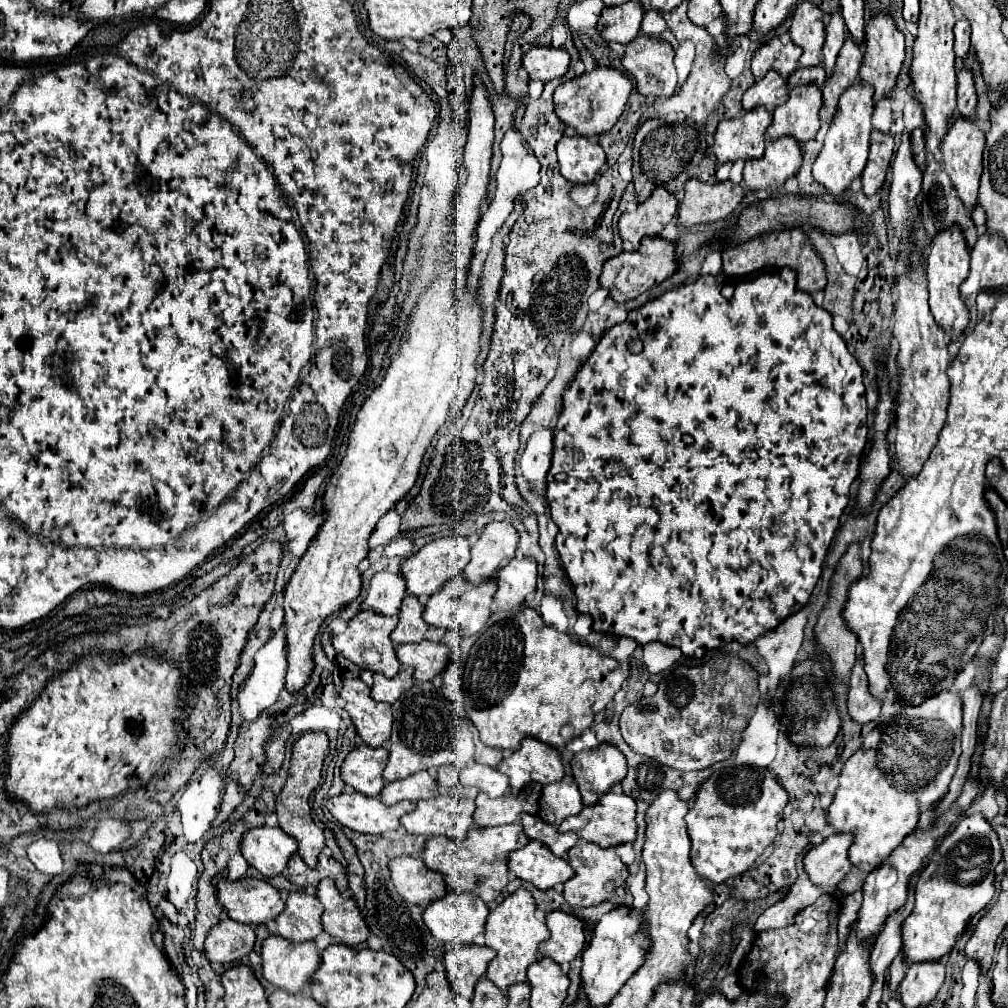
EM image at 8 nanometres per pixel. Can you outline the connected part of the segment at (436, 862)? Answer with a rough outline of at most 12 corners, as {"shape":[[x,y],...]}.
{"shape":[[522,825],[472,827],[464,841],[432,837],[422,859],[450,891],[494,901]]}

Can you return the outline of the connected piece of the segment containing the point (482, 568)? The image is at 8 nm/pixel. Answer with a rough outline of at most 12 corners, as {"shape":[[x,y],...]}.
{"shape":[[492,521],[472,545],[466,579],[480,585],[514,559],[518,531]]}

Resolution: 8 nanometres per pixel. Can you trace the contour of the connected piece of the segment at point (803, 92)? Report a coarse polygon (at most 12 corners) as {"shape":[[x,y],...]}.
{"shape":[[794,87],[774,111],[766,135],[794,137],[800,145],[820,129],[822,93]]}

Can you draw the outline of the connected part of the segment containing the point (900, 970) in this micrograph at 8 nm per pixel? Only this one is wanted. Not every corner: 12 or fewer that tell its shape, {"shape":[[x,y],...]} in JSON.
{"shape":[[904,951],[892,961],[890,991],[896,991],[904,979]]}

